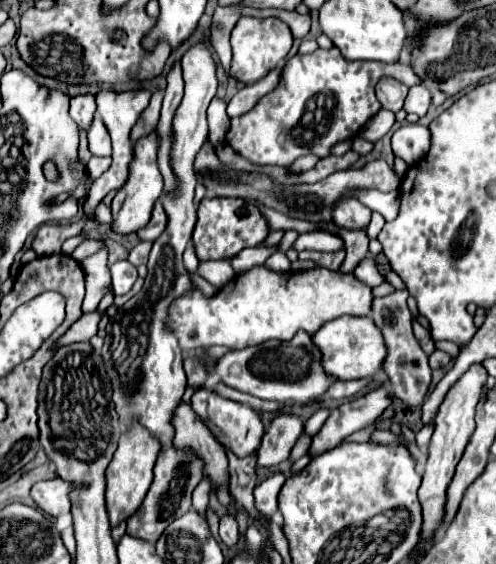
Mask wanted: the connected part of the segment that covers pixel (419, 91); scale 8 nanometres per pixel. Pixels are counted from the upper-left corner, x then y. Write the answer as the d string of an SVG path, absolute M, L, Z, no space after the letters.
M415 85L409 89L409 95L405 99L403 109L407 113L417 113L419 117L423 117L427 113L429 105L431 105L431 91L425 89L423 85Z

